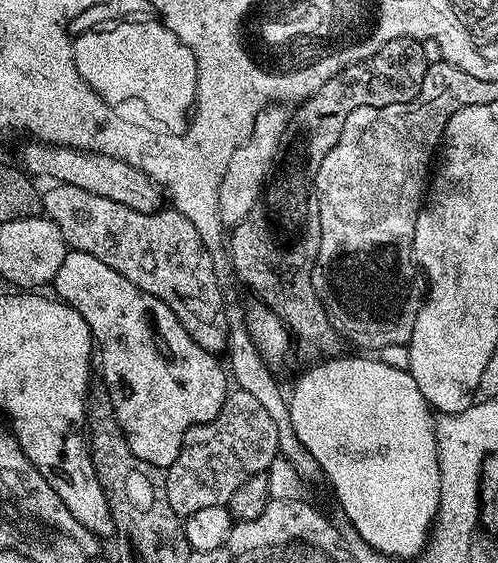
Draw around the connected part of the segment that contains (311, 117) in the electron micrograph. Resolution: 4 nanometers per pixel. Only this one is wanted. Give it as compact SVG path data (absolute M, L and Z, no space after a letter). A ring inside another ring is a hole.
M417 39L389 41L369 58L342 67L317 93L302 100L287 120L273 178L253 210L230 228L229 267L234 278L240 279L260 299L258 302L286 325L294 336L294 350L311 359L307 361L334 356L335 342L341 339L313 285L313 269L321 245L321 225L313 206L317 169L321 169L325 153L337 145L341 129L353 109L401 105L418 99L429 62L423 47Z

